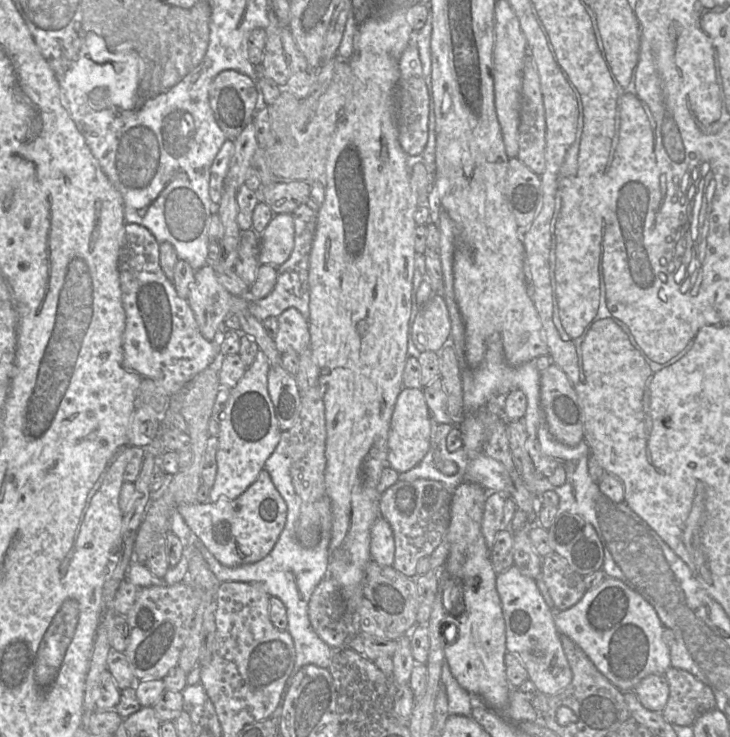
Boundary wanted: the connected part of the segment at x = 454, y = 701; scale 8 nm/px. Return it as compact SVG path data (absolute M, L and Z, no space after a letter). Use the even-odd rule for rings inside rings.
M446 661L442 665L441 685L447 695L450 715L469 716L474 704L484 704L481 699L472 696L458 684Z

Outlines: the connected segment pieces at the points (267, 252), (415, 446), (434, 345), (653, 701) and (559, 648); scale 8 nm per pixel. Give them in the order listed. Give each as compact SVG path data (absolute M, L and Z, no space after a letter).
M290 213L274 214L260 234L259 263L278 267L287 261L294 248L294 236L295 228L292 215Z
M403 387L391 417L388 438L388 464L399 473L418 465L431 449L432 415L422 388Z
M434 295L430 301L420 306L411 327L415 346L421 351L438 353L451 335L451 322L445 300Z
M651 674L633 689L641 704L653 712L662 712L669 698L669 684L664 675Z
M511 566L497 574L496 589L505 621L507 651L521 660L539 693L554 695L566 688L572 680L572 671L554 623L555 610L546 603L536 580Z

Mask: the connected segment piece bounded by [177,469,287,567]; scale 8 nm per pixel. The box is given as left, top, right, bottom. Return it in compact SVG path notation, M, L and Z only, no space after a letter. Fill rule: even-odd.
M265 469L260 471L256 481L236 499L181 504L177 509L194 538L227 567L251 564L265 558L275 546L287 518L286 502Z

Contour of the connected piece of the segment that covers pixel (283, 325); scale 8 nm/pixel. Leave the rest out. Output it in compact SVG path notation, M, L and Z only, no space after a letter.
M290 307L278 317L278 331L273 338L280 354L295 352L300 354L309 347L310 332L308 321L296 308Z

